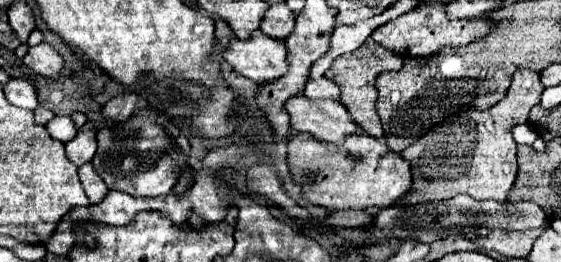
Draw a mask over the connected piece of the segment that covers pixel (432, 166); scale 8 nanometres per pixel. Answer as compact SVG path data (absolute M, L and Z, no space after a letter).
M515 71L511 87L507 95L493 105L491 109L479 111L479 109L465 109L459 111L451 123L435 125L425 137L417 139L413 145L409 145L401 157L407 159L413 171L413 191L401 201L401 203L423 203L423 199L451 199L457 193L467 193L473 199L493 200L503 203L507 201L507 193L513 187L515 175L517 175L517 143L511 137L511 129L515 125L527 123L531 107L535 107L543 93L543 83L539 79L539 73L535 71Z

